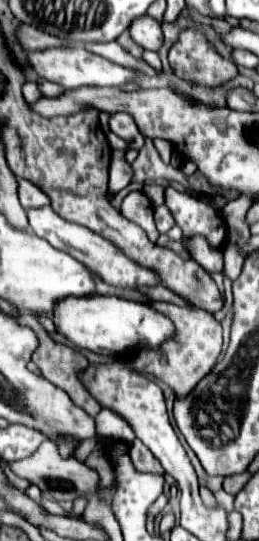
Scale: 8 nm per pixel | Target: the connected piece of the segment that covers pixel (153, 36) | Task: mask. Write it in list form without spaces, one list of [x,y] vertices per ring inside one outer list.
[[[141,16],[141,20],[135,20],[135,24],[131,24],[129,28],[131,38],[143,46],[145,50],[159,50],[163,46],[163,32],[161,32],[161,24],[151,18],[151,16]]]

